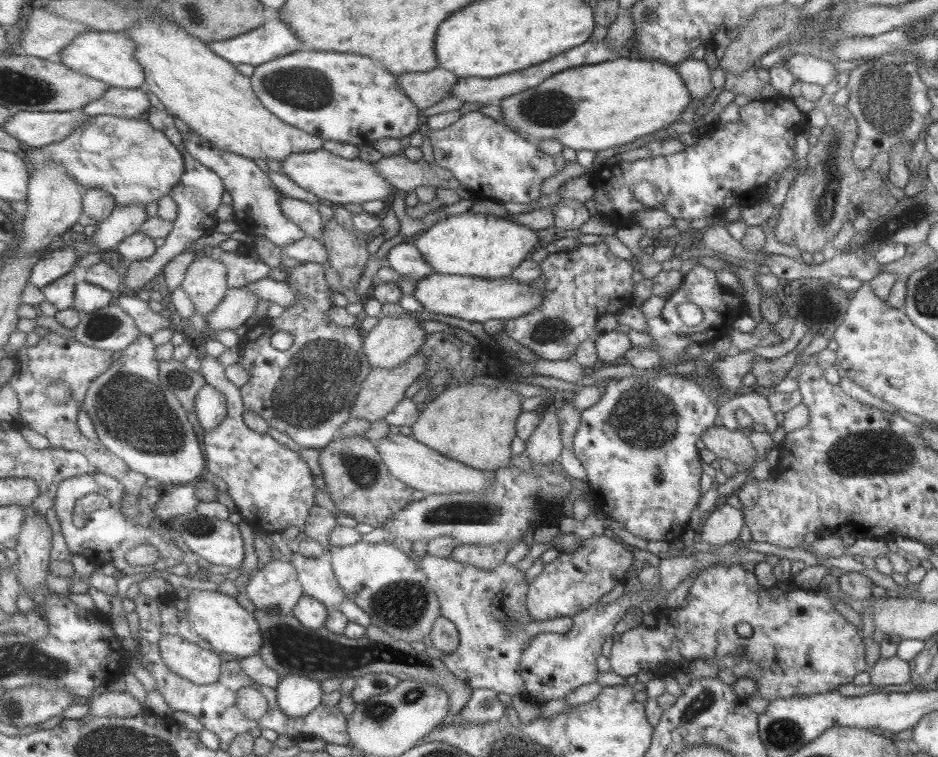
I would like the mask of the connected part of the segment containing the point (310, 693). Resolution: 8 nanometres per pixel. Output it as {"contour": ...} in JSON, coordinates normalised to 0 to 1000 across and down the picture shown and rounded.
{"contour":[[[329,893],[297,896],[293,910],[297,933],[310,948],[330,945],[346,919],[341,900]]]}

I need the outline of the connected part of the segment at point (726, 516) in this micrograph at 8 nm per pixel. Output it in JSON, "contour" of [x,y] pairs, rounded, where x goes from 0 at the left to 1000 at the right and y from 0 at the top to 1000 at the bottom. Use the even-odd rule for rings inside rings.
{"contour":[[[772,664],[754,682],[752,692],[747,695],[745,711],[758,720],[771,720],[786,711],[792,692],[789,674]]]}

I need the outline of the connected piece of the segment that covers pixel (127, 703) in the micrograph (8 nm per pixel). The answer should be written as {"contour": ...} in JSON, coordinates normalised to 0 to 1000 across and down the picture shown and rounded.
{"contour":[[[135,913],[108,915],[95,922],[94,931],[99,946],[139,947],[146,946],[155,938],[152,929]]]}

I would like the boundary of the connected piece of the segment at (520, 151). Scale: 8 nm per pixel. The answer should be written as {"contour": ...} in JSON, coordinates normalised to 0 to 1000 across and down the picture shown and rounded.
{"contour":[[[511,145],[493,152],[485,162],[473,170],[458,172],[456,178],[459,185],[464,214],[481,226],[485,231],[485,236],[507,254],[510,262],[531,264],[536,268],[564,269],[570,267],[578,256],[579,242],[583,236],[587,236],[587,232],[594,232],[596,227],[600,227],[607,217],[607,213],[602,213],[598,203],[595,207],[590,207],[578,201],[567,184],[542,169],[536,159],[530,161],[530,159],[517,153]]]}

